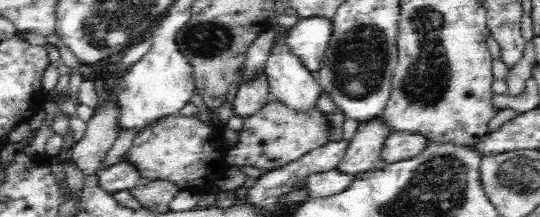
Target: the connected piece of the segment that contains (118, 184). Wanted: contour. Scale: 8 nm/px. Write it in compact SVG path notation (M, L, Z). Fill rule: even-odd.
M118 162L99 172L98 187L106 194L113 196L115 193L131 191L139 185L140 174L136 167L128 162Z

